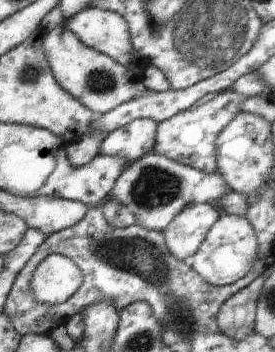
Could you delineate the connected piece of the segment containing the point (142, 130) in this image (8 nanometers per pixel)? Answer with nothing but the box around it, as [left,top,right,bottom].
[99,118,158,164]

